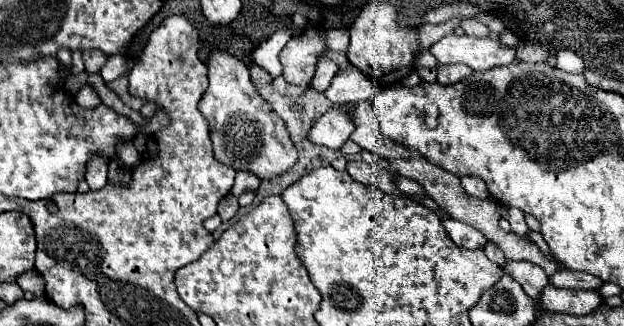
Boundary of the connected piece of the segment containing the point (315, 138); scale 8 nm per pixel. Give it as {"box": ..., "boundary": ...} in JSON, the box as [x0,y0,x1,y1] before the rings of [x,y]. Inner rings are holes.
{"box":[309,105,353,149],"boundary":[[[331,105],[311,127],[309,141],[315,145],[323,145],[329,149],[339,149],[353,133],[353,119],[349,119],[349,111],[345,105]]]}

